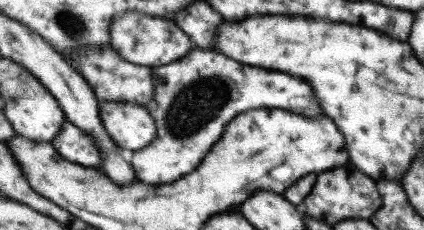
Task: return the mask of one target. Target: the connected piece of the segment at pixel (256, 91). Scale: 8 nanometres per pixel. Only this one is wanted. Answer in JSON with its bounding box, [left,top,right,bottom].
[131,50,323,185]

